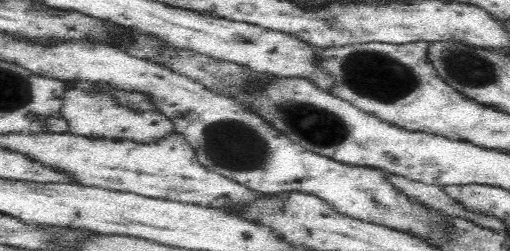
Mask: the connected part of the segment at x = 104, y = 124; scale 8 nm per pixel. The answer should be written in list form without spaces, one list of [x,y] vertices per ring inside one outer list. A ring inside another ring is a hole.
[[[69,88],[64,95],[64,105],[60,112],[67,121],[67,131],[73,135],[95,137],[97,139],[130,139],[131,141],[159,141],[165,133],[174,131],[173,122],[161,112],[133,112],[125,107],[118,107],[113,96],[83,92],[79,88]]]

